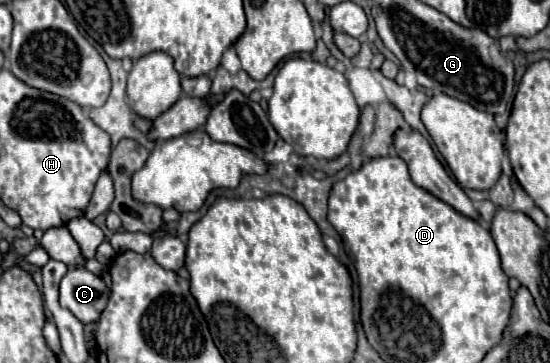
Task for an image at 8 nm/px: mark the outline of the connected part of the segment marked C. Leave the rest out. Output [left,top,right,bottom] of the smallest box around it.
[59,267,111,325]

